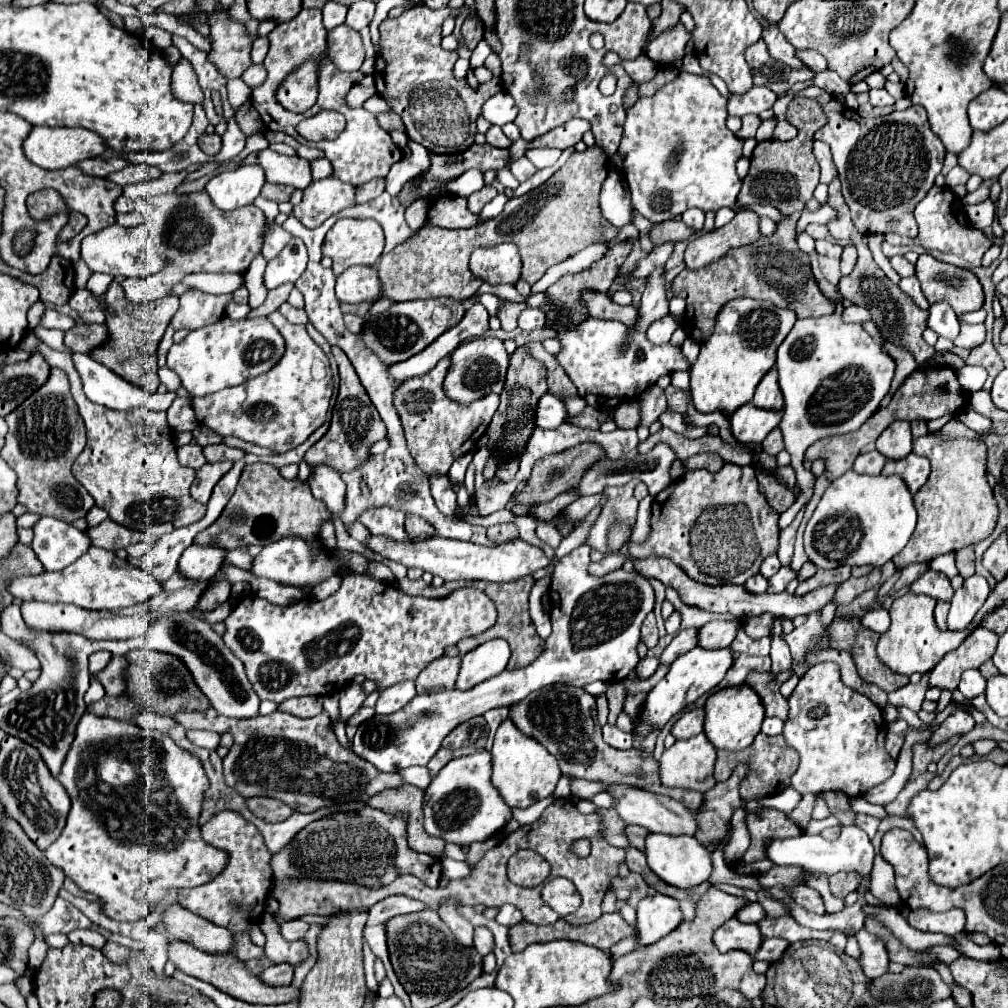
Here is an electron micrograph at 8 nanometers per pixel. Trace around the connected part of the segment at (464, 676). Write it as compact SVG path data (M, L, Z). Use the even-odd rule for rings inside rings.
M493 638L475 650L467 652L461 658L461 670L457 678L457 688L459 690L469 690L477 686L483 680L489 680L497 674L501 674L509 662L511 650L509 644L501 638Z

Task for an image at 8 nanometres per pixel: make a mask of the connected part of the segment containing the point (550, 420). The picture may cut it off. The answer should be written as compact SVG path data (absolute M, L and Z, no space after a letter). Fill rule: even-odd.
M545 394L537 404L537 426L539 428L557 428L565 422L565 402L553 394Z

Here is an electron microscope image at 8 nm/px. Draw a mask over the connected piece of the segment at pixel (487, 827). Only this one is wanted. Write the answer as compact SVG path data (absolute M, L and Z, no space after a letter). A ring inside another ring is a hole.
M479 752L447 762L431 780L423 800L425 832L459 846L483 842L511 820L511 808L491 784L491 754Z

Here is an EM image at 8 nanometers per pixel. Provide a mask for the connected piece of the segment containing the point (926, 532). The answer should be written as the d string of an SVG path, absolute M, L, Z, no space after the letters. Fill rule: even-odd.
M927 434L915 440L913 452L929 458L931 474L923 488L913 496L919 522L905 552L893 558L897 570L975 544L989 536L997 520L997 504L985 478L985 446L979 440L939 440L933 434Z

